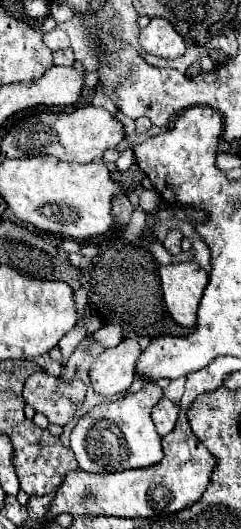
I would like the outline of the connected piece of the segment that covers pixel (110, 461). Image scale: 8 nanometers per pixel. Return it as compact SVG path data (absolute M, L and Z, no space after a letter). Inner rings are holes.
M147 384L145 390L91 408L71 432L71 450L85 472L119 472L153 466L163 458L161 438L151 422L151 408L161 400L161 388Z

